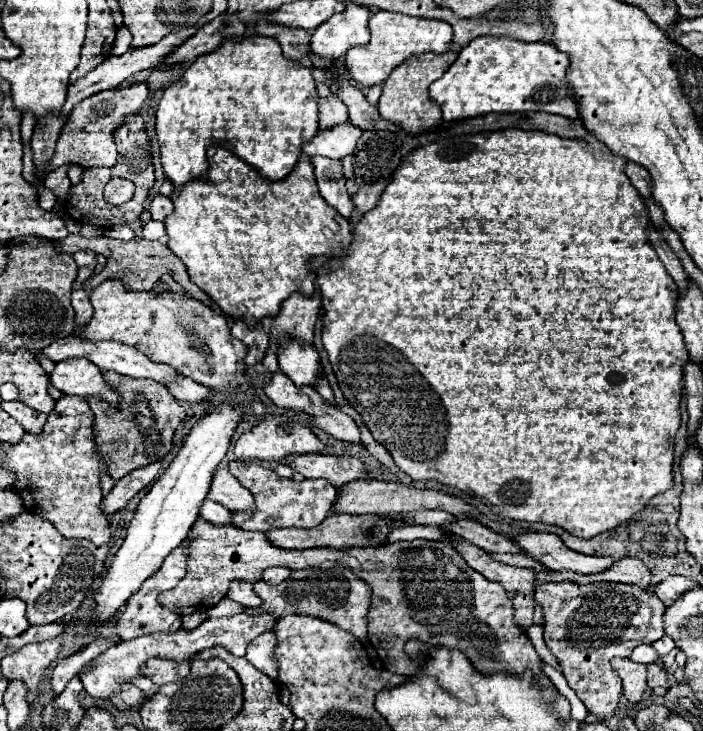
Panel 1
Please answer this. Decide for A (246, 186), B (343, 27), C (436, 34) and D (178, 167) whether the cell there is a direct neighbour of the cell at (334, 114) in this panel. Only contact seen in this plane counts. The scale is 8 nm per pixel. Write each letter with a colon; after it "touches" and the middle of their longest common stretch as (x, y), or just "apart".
A: apart
B: apart
C: apart
D: touches (317, 114)

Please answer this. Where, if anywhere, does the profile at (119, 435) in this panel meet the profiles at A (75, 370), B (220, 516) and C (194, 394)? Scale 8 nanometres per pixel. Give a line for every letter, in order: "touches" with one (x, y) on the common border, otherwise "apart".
A: touches (103, 398)
B: apart
C: touches (171, 393)

